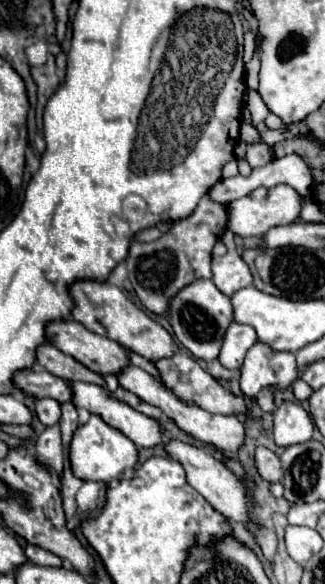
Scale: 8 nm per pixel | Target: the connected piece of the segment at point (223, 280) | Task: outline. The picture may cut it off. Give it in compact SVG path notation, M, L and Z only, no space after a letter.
M226 232L222 240L226 242L228 252L224 256L212 258L212 274L214 274L212 280L220 292L224 292L226 296L232 296L234 292L246 286L252 286L252 272L248 264L242 260L242 256L236 252L232 234Z

